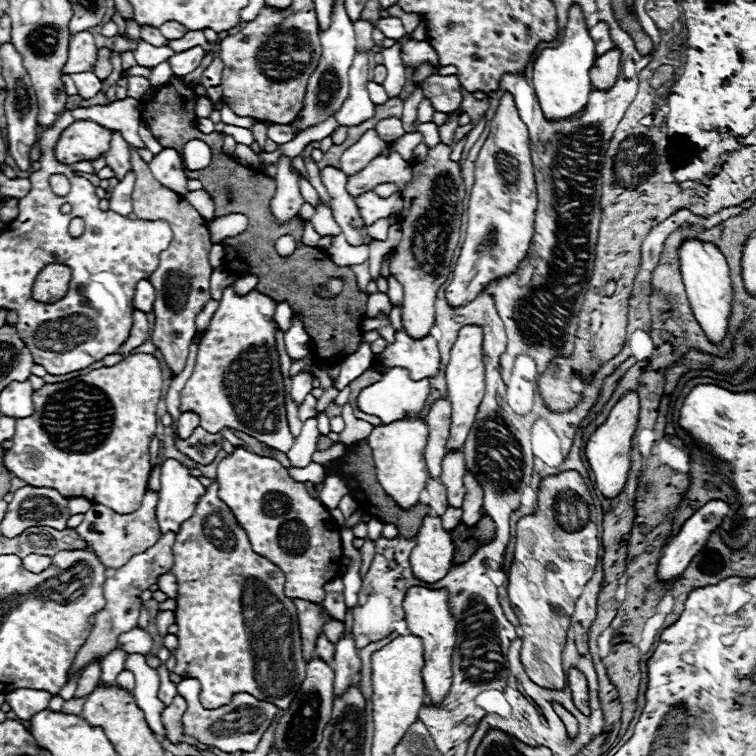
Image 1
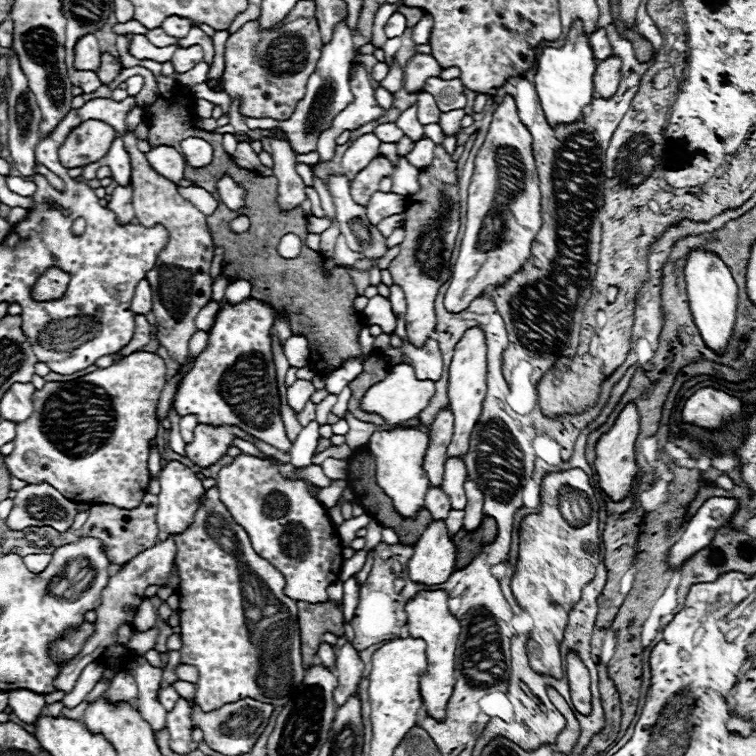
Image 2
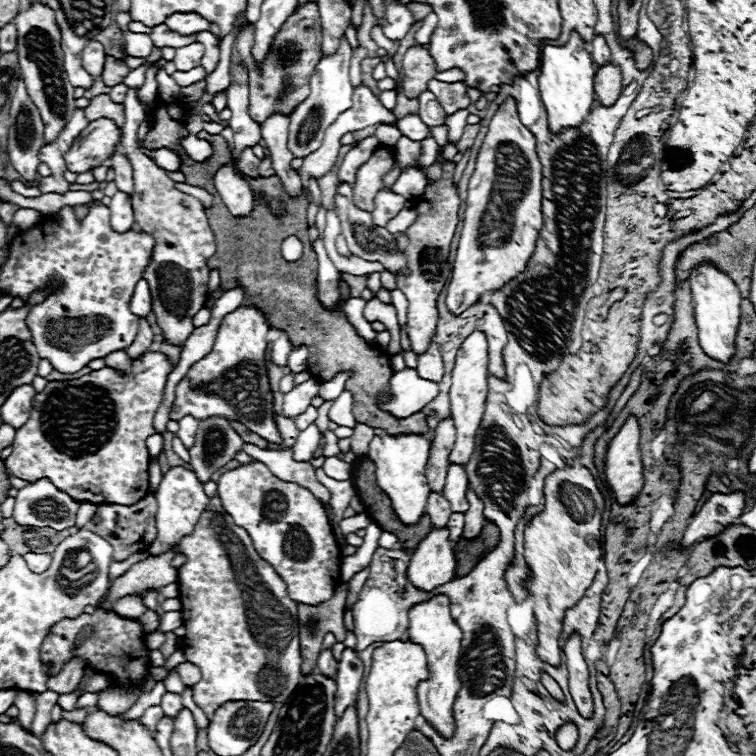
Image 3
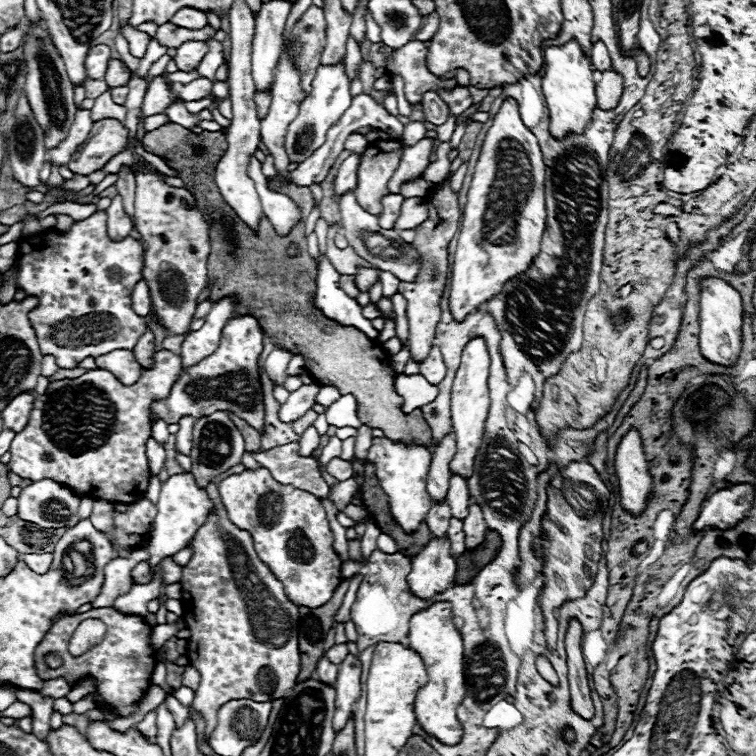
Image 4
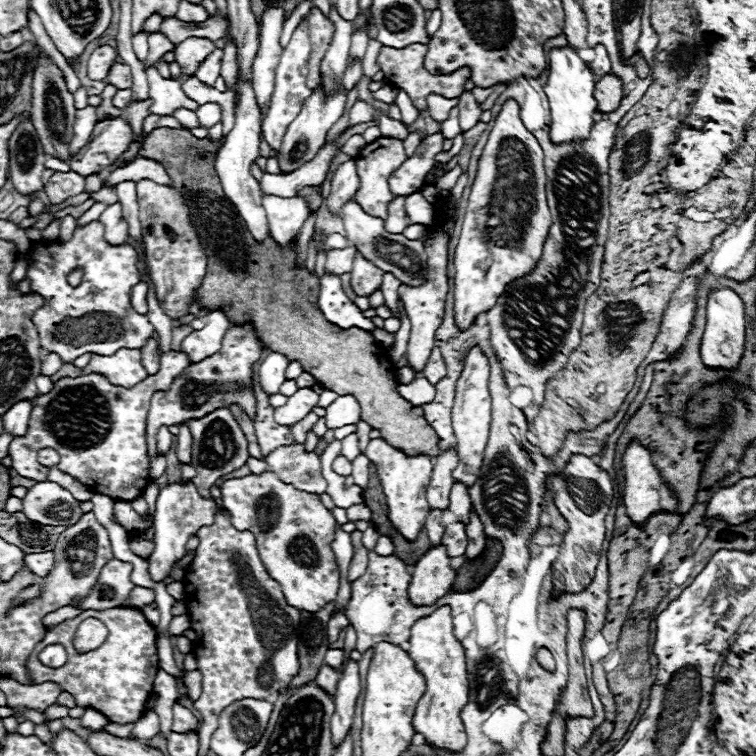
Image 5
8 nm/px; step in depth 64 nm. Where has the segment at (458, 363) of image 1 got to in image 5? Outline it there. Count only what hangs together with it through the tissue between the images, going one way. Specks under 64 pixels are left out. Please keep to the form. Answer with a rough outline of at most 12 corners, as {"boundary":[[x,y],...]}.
{"boundary":[[474,346],[456,380],[454,480],[472,486],[490,432],[488,358]]}

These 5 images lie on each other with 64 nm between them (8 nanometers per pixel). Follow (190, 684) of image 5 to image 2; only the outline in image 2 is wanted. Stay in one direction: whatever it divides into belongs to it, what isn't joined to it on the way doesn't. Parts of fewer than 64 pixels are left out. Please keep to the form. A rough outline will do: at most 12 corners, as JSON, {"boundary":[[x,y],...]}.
{"boundary":[[182,664],[176,668],[180,680],[198,682],[194,666]]}

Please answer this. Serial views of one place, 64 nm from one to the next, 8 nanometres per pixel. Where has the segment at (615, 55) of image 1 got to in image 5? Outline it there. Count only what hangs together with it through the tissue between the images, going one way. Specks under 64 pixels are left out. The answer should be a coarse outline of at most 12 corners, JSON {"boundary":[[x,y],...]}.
{"boundary":[[614,74],[596,82],[600,112],[614,112],[622,100],[622,80]]}

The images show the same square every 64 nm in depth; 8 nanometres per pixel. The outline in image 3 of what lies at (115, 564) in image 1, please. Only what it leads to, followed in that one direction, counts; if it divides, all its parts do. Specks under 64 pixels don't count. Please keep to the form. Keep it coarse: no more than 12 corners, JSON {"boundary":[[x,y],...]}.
{"boundary":[[154,494],[134,506],[104,504],[88,522],[112,544],[112,560],[144,552],[156,538]]}

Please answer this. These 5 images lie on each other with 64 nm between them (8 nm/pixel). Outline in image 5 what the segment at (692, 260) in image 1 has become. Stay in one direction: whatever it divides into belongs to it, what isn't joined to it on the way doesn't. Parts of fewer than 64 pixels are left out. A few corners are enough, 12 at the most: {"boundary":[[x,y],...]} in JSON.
{"boundary":[[712,290],[702,362],[734,370],[744,354],[744,302]]}

